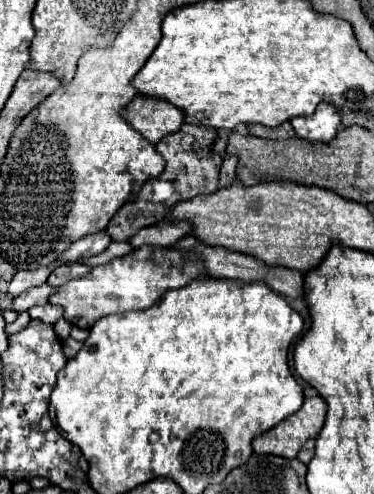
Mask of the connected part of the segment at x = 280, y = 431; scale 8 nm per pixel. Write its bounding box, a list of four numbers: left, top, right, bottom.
[253,396,327,458]

